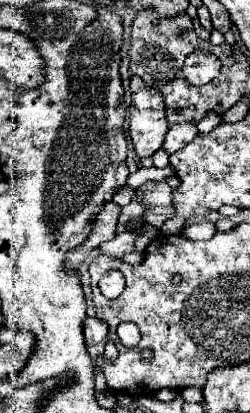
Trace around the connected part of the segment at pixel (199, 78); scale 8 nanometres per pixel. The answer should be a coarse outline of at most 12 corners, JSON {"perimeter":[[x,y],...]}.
{"perimeter":[[204,49],[184,61],[184,77],[202,86],[220,73],[220,59]]}

